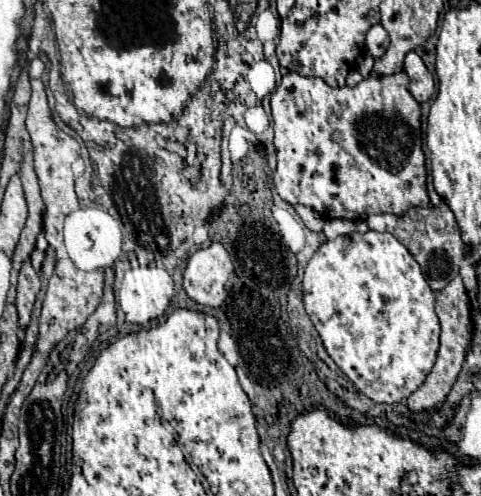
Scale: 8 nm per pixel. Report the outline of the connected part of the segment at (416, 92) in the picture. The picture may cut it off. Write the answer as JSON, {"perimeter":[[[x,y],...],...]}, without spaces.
{"perimeter":[[[410,51],[404,59],[404,71],[410,77],[410,93],[414,95],[414,99],[418,103],[426,103],[430,101],[430,97],[434,95],[434,79],[430,75],[430,71],[426,69],[424,61]]]}

